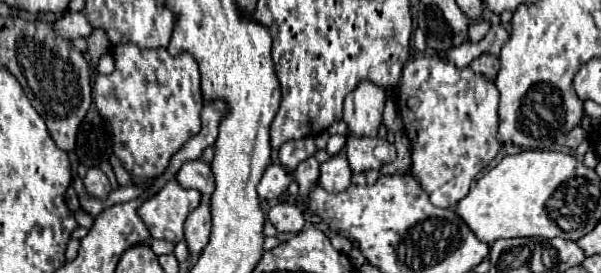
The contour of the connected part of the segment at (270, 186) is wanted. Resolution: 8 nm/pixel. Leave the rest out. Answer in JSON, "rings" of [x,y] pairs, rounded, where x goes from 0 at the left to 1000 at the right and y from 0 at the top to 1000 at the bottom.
{"rings":[[[453,601],[443,615],[433,674],[429,674],[429,718],[436,740],[443,733],[459,733],[466,711],[476,703],[479,674],[483,674],[486,645],[473,630],[473,615],[466,601]]]}

